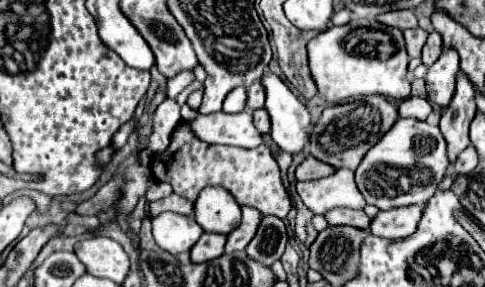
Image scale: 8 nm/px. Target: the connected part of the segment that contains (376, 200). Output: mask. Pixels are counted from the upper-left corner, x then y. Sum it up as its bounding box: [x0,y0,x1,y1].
[355,119,449,209]

